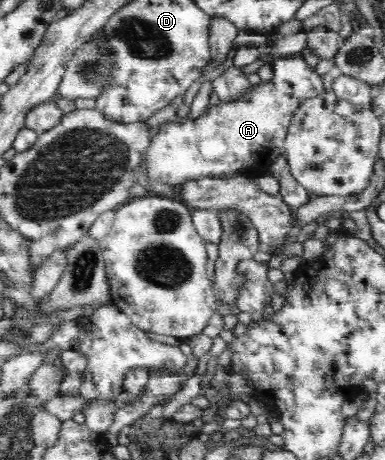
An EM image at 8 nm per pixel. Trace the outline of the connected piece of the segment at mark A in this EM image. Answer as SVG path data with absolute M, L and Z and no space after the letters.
M303 51L279 58L271 66L273 79L255 85L243 99L210 105L193 121L163 122L146 151L147 179L175 187L243 169L257 176L268 173L270 165L285 153L284 139L294 111L304 99L317 97L326 90L321 75L309 66Z

